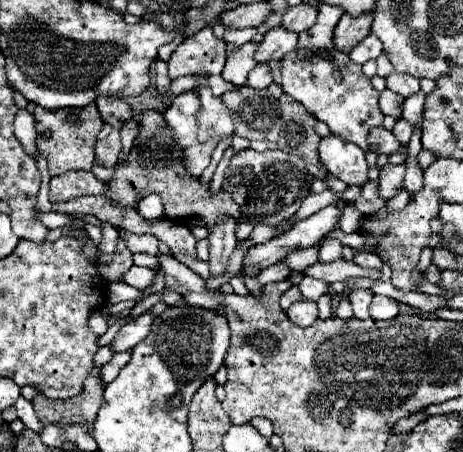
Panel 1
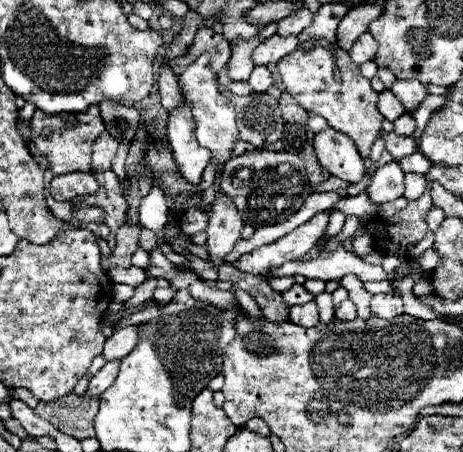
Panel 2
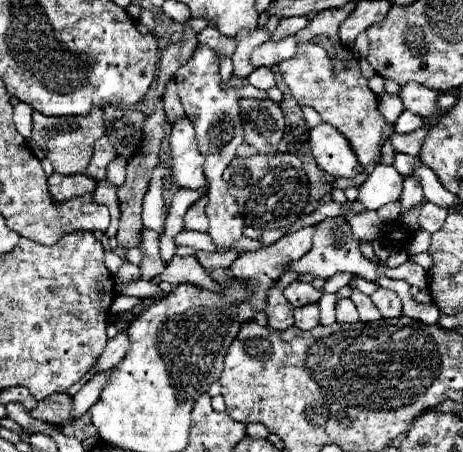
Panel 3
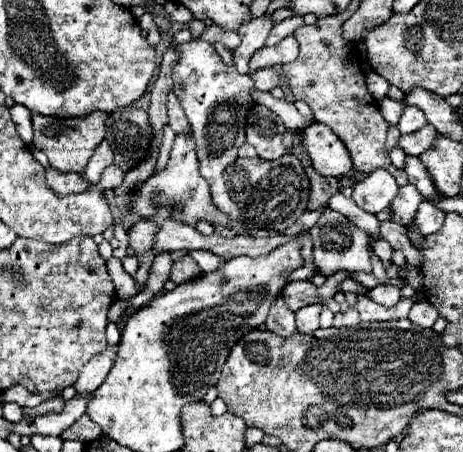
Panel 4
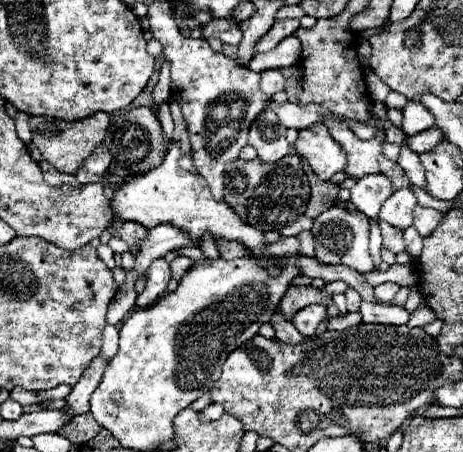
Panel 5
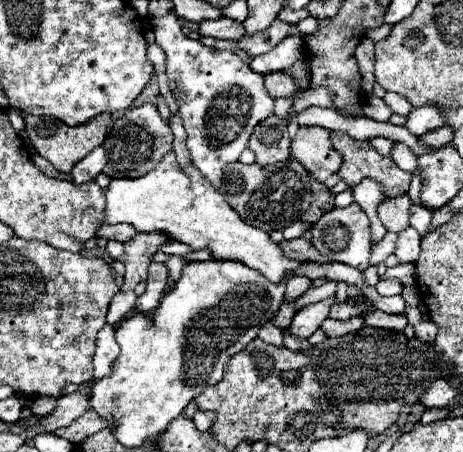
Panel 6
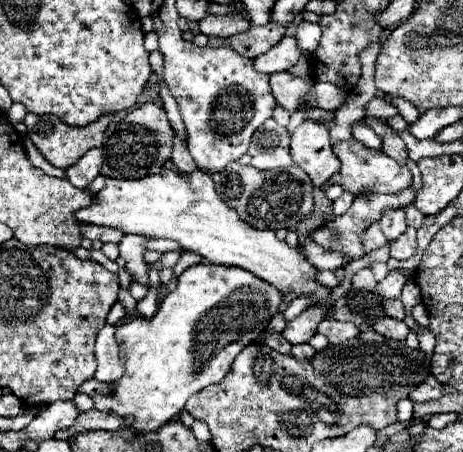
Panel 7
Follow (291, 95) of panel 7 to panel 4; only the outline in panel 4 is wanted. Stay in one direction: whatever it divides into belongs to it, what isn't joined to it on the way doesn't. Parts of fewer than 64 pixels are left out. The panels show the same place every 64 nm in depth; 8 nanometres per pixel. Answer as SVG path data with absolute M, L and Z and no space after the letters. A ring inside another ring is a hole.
M260 68L260 70L252 72L252 80L254 80L254 86L258 90L270 92L274 86L278 86L280 76L278 76L278 72L274 68Z

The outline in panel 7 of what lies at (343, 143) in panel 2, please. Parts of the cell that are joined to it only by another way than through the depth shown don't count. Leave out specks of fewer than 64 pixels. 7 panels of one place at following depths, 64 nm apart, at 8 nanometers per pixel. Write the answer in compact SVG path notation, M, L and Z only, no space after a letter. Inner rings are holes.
M310 120L292 132L290 154L316 186L322 186L340 168L340 160L330 146L328 130Z

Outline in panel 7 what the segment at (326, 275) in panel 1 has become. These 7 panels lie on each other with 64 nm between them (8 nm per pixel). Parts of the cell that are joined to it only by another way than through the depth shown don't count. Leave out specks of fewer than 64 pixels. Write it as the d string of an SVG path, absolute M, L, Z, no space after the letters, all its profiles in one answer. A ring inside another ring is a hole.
M408 188L400 194L380 194L372 193L370 196L356 196L352 206L348 208L346 214L342 216L334 216L332 220L326 220L324 226L320 226L316 232L312 232L312 240L322 246L324 250L330 250L330 252L338 252L342 254L348 262L354 262L354 260L360 260L366 256L366 250L364 250L364 244L362 244L362 234L364 231L374 222L374 220L380 220L382 211L390 208L396 208L396 206L406 206L410 202L414 202L414 190Z

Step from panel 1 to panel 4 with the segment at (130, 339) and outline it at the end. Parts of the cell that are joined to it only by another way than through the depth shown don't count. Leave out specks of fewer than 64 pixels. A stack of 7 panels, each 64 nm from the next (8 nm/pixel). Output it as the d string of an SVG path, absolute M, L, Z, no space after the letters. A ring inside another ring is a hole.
M108 346L102 354L94 356L80 372L78 382L74 384L78 390L76 392L94 392L110 372L114 360L118 356L118 346Z

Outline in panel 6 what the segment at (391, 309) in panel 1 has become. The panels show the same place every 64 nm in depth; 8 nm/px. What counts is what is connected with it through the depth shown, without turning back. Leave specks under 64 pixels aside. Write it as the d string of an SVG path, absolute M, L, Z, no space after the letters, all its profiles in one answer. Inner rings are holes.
M380 280L376 284L376 290L378 290L380 296L396 296L396 294L402 292L402 288L404 286L398 280Z

